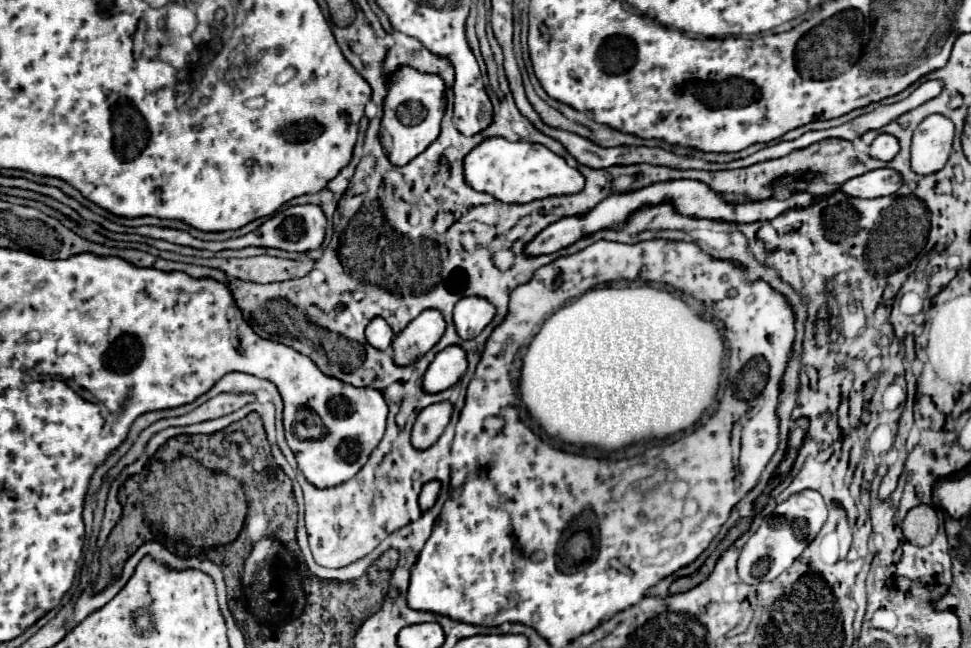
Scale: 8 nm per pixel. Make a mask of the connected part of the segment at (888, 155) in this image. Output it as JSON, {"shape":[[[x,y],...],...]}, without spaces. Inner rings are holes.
{"shape":[[[881,133],[869,147],[869,155],[881,161],[891,161],[897,153],[899,153],[899,141],[893,135],[885,135],[885,133]]]}

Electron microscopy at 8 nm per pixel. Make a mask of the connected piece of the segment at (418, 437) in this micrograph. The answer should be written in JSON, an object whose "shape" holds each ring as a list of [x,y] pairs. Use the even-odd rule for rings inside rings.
{"shape":[[[439,401],[439,403],[425,407],[413,425],[411,443],[417,449],[431,447],[441,437],[443,429],[447,427],[451,413],[453,413],[453,405],[449,401]]]}

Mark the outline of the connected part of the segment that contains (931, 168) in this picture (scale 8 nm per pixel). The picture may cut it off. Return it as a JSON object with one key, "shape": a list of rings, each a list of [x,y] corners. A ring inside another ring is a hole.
{"shape":[[[931,115],[929,121],[925,121],[923,127],[917,127],[913,133],[911,143],[911,169],[917,175],[931,175],[943,169],[943,165],[949,159],[951,153],[951,141],[953,141],[953,123],[943,115]]]}

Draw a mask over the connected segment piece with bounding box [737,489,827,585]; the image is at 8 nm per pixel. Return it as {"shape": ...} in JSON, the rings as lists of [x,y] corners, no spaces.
{"shape":[[[811,489],[799,491],[791,495],[787,501],[783,501],[781,505],[777,505],[773,511],[773,517],[769,517],[767,523],[759,527],[741,549],[741,555],[737,561],[737,571],[741,581],[749,585],[757,585],[761,581],[773,581],[787,567],[791,567],[791,563],[815,539],[825,519],[827,519],[827,507],[823,503],[823,497]]]}

